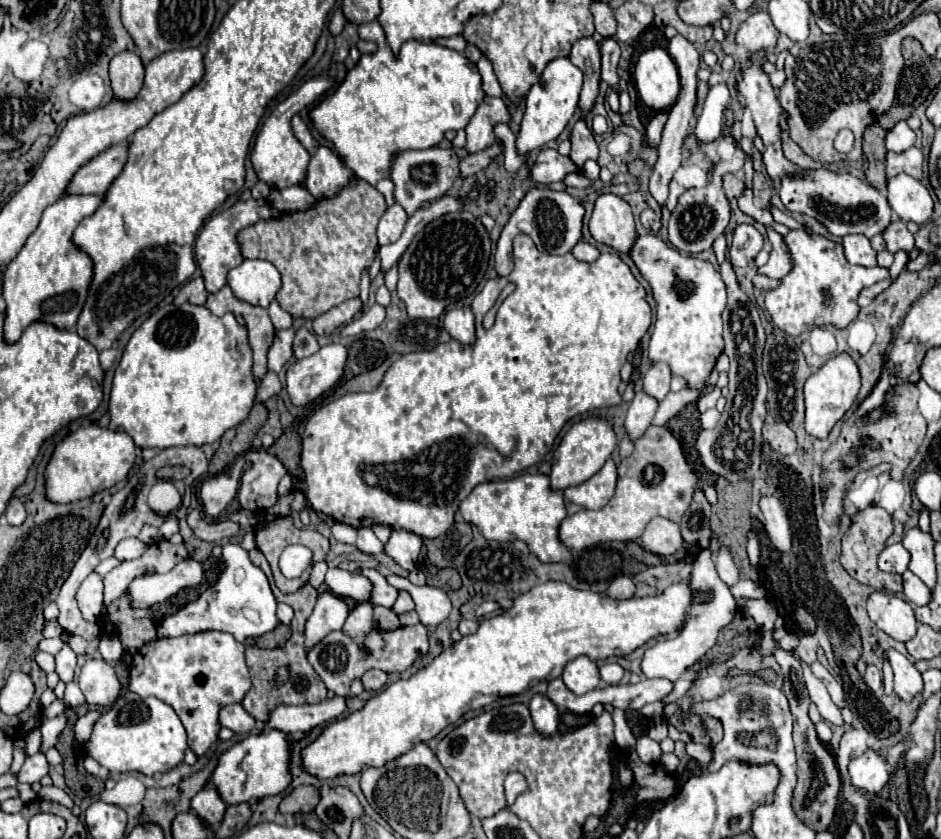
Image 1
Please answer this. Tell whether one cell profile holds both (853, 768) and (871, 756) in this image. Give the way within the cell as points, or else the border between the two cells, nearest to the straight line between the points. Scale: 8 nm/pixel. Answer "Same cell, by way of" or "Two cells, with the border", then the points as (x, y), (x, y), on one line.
Same cell, by way of (868, 768)

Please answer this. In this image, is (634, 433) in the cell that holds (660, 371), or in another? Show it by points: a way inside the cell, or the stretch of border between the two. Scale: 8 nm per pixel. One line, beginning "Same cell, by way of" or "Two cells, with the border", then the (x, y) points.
Two cells, with the border (643, 390), (644, 393), (647, 393), (648, 395), (650, 395), (650, 397), (653, 397), (654, 399), (656, 399), (656, 401), (659, 402)

